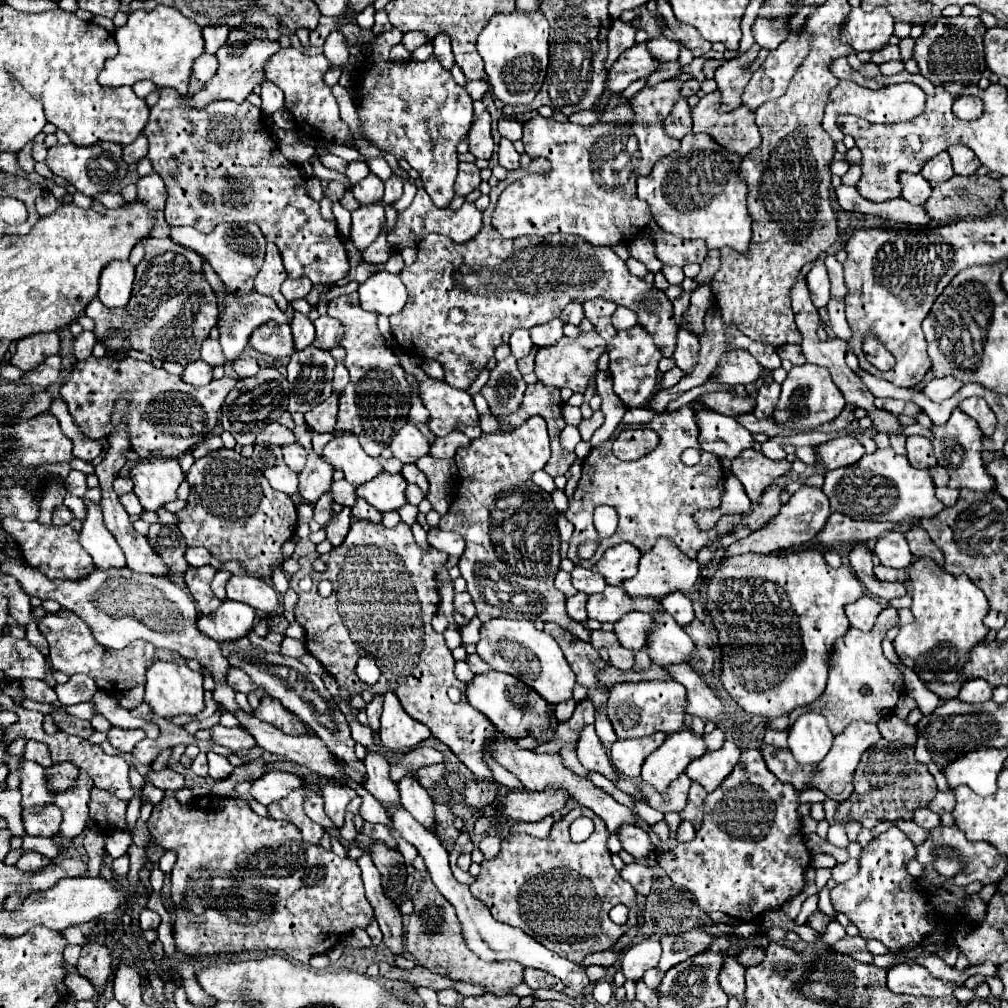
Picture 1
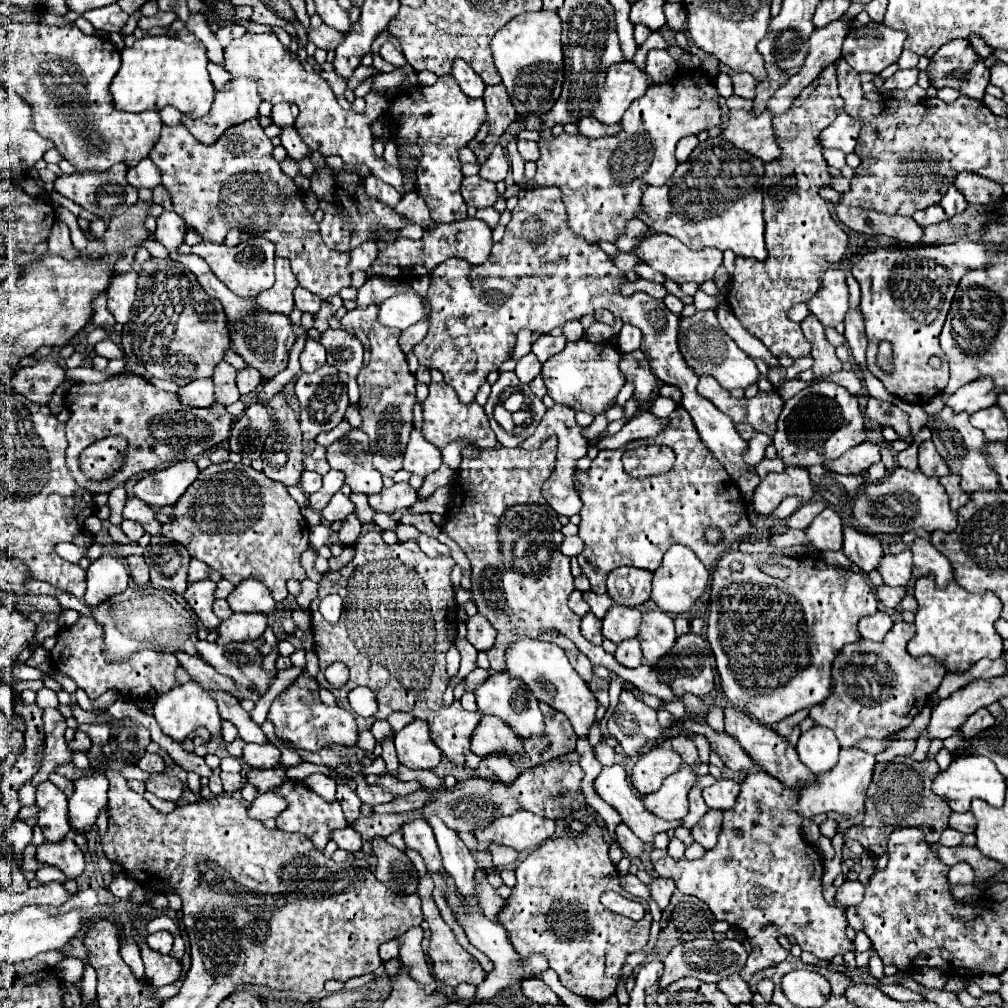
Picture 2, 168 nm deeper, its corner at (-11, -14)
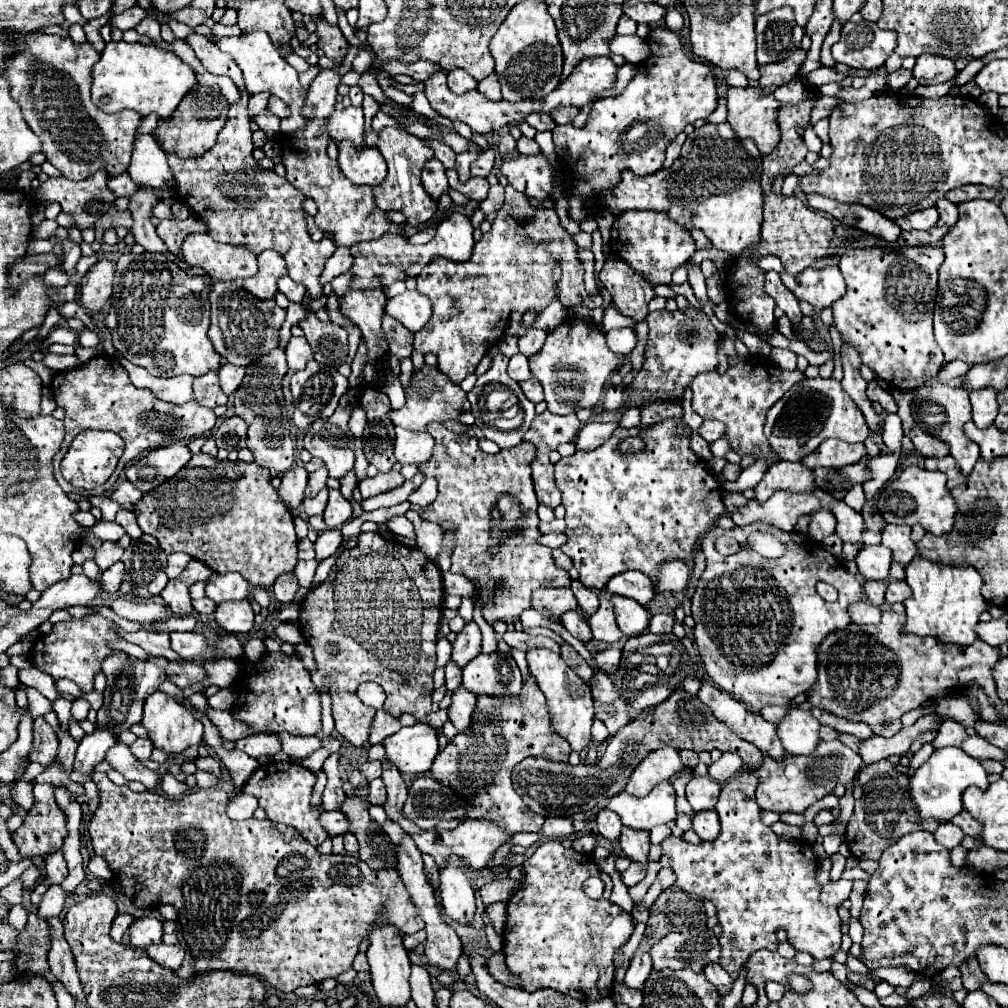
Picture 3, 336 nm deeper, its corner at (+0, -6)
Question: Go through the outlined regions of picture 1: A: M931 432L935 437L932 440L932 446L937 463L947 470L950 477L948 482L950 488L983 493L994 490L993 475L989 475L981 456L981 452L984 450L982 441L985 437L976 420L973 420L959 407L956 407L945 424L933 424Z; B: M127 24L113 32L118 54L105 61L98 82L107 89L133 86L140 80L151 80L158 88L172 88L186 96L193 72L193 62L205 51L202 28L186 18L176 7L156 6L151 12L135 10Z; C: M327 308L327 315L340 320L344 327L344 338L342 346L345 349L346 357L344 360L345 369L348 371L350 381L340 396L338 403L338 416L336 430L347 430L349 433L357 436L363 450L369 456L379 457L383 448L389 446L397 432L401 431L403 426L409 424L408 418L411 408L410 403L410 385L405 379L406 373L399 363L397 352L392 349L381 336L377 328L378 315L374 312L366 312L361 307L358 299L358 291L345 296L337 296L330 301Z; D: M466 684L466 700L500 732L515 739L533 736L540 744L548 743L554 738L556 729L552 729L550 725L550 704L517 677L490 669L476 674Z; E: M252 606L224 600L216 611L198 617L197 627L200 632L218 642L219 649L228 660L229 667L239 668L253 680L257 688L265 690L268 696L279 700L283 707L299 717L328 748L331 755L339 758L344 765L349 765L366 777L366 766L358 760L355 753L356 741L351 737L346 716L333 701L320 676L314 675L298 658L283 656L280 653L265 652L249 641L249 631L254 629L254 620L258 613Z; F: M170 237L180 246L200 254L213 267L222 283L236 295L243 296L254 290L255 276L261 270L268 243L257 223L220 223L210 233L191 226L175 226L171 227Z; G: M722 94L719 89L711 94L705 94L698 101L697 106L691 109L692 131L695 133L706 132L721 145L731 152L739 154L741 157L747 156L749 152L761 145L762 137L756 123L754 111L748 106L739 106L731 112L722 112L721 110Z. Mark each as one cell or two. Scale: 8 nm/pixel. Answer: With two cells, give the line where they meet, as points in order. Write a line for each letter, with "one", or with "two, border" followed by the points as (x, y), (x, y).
A: one
B: one
C: one
D: one
E: two, border (246, 636), (242, 635), (236, 639), (218, 642)
F: one
G: one

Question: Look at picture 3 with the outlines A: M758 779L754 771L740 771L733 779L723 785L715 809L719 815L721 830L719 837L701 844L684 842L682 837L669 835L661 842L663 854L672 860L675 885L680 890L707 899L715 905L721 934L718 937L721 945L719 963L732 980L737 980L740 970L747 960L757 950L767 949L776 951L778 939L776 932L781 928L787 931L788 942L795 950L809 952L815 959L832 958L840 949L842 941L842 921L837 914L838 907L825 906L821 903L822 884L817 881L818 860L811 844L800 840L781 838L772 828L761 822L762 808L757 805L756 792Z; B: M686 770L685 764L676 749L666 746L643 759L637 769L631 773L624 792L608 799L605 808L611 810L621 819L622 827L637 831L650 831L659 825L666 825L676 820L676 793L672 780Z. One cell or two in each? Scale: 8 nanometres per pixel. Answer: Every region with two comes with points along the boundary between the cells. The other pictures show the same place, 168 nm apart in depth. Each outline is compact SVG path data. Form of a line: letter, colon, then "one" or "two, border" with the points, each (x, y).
A: one
B: two, border (671, 780), (663, 780), (641, 797), (634, 796), (625, 791)

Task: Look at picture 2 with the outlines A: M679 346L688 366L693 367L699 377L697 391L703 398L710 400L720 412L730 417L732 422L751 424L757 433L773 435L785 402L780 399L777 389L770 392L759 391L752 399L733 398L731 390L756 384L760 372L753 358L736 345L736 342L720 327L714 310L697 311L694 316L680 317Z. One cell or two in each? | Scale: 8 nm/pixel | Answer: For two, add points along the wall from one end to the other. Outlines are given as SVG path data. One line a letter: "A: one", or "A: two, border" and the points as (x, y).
A: two, border (699, 377), (702, 374), (710, 374), (729, 391)

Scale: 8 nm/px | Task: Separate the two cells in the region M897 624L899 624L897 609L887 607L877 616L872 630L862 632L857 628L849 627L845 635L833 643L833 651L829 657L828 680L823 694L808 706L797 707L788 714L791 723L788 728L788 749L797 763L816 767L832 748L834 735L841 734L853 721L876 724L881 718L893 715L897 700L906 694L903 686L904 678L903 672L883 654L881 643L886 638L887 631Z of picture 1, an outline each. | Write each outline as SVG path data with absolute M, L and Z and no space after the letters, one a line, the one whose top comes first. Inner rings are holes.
M893 607L884 608L875 621L872 630L862 632L857 628L849 630L833 643L829 657L829 671L823 694L808 706L795 708L788 714L790 723L807 711L825 716L833 735L841 734L853 721L876 724L881 718L893 715L897 700L906 694L903 686L903 672L883 654L882 642L887 631L899 624L899 614Z
M807 711L788 728L788 749L802 765L816 767L833 745L834 735L825 716Z

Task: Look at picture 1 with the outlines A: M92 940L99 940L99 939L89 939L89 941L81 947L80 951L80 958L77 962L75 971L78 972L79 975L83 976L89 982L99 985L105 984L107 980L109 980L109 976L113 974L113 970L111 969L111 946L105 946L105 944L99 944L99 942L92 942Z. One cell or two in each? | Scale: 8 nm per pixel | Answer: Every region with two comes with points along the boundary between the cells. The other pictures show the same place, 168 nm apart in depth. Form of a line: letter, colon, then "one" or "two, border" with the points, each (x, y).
A: one

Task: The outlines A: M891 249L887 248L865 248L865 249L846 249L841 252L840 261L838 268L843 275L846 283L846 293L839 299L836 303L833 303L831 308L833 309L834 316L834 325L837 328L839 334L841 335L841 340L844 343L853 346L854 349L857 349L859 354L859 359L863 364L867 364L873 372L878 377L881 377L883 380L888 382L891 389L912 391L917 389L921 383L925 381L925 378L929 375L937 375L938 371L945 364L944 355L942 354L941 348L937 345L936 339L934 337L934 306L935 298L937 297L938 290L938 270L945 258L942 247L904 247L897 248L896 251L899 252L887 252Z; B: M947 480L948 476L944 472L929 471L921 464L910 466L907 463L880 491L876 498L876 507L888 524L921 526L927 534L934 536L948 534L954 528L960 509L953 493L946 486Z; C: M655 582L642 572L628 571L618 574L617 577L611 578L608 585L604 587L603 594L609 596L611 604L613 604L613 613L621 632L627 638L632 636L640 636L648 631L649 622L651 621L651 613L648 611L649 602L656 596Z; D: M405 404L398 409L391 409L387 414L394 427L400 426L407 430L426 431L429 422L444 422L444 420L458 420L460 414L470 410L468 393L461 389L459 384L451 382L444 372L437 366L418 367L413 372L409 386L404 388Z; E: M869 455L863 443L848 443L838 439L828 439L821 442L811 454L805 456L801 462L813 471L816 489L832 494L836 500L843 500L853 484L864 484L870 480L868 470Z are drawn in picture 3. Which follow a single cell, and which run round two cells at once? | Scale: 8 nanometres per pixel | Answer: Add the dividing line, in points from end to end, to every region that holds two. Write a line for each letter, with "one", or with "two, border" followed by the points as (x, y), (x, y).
A: one
B: one
C: two, border (609, 596), (611, 594), (624, 595), (635, 599), (642, 606), (646, 607)
D: one
E: two, border (866, 455), (852, 464), (842, 465), (839, 468), (820, 466), (811, 470)

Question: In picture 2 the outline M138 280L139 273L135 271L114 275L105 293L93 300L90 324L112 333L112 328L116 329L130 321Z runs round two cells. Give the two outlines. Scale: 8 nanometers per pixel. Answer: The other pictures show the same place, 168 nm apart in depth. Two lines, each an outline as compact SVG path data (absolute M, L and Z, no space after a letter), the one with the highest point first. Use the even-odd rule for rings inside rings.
M135 271L117 273L105 290L108 310L116 319L118 327L130 321L138 280L139 273Z
M105 293L99 294L99 296L93 300L93 318L91 318L90 324L94 327L107 329L107 331L111 333L114 332L112 328L118 328L116 319L110 310L108 310Z

